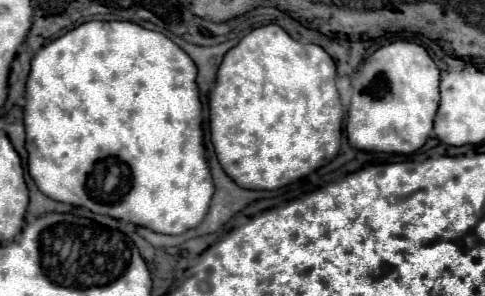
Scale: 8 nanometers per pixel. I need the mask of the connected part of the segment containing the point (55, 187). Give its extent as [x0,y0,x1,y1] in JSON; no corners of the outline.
[24,21,214,235]

